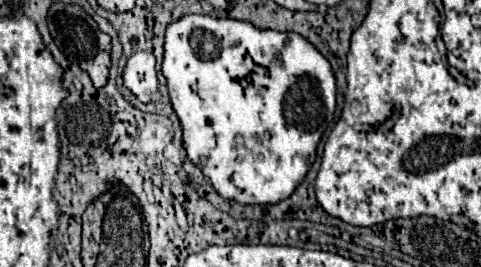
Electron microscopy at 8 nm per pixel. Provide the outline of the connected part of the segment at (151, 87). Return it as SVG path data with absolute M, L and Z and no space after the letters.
M151 52L133 54L127 60L123 82L141 102L151 102L151 96L157 92L159 86L155 72L155 56Z

